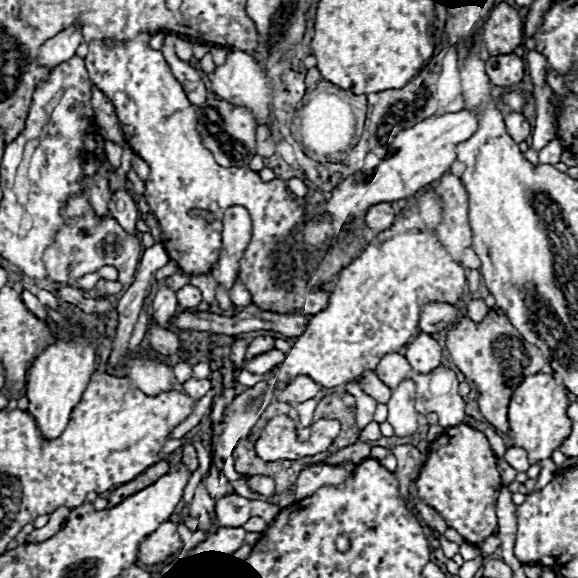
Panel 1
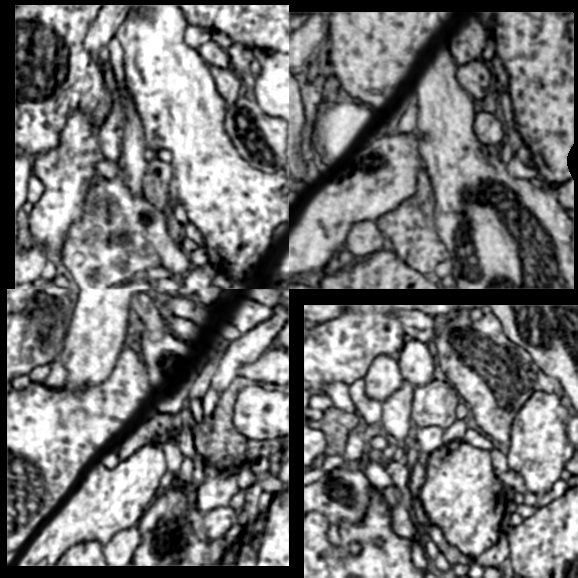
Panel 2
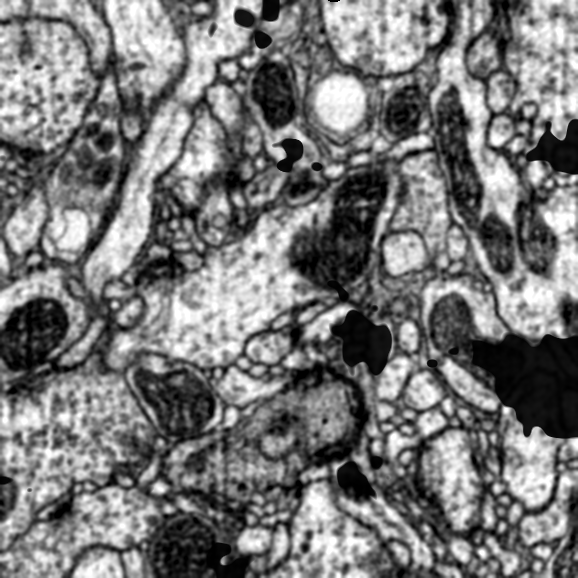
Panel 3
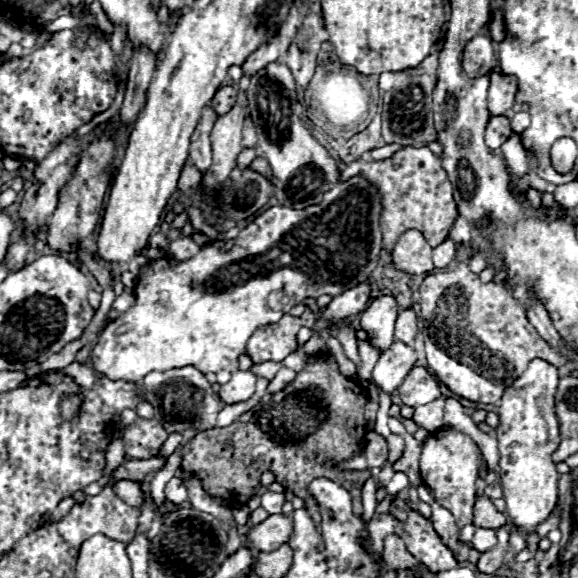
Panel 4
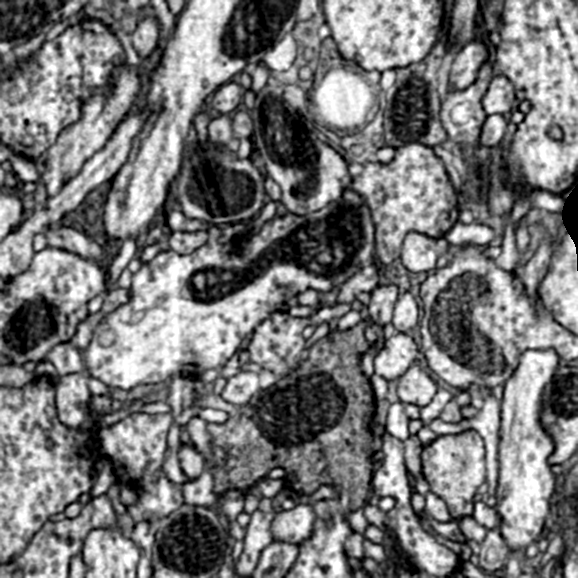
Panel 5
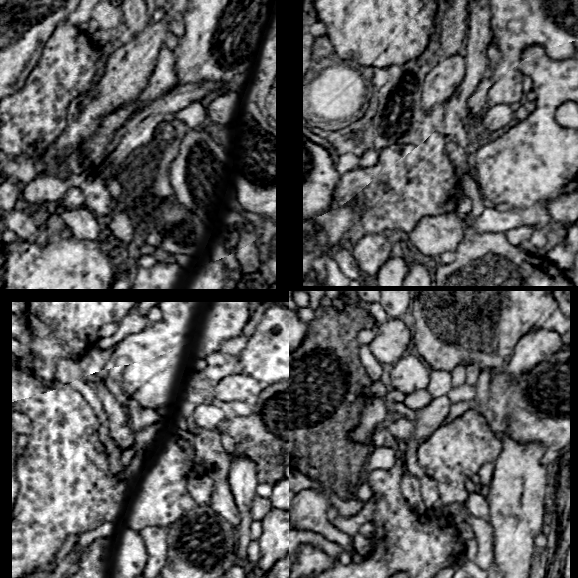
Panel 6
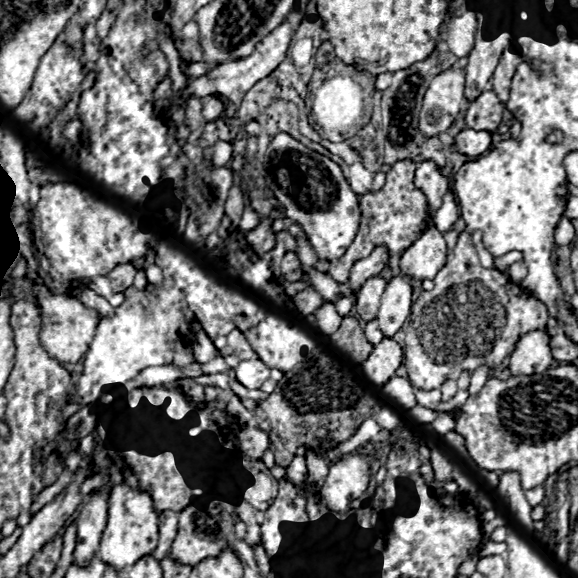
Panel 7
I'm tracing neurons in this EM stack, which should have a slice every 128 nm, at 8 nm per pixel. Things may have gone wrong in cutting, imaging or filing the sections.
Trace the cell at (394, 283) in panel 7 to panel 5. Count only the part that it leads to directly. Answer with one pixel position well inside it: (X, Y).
(405, 315)

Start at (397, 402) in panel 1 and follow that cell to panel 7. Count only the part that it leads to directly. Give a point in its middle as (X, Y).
(386, 358)

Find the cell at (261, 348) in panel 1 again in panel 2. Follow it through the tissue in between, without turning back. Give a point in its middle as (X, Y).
(268, 294)

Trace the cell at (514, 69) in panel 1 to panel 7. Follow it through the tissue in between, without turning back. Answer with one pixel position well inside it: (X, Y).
(486, 113)

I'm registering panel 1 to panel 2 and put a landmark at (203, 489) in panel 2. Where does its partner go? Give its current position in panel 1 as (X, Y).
(223, 508)

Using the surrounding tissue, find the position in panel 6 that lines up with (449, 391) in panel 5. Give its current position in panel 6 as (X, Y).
(446, 384)

